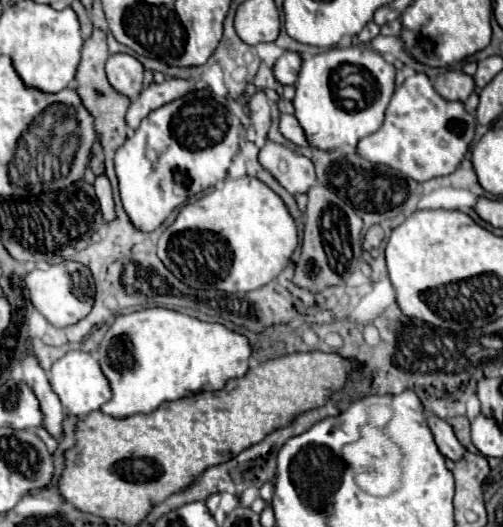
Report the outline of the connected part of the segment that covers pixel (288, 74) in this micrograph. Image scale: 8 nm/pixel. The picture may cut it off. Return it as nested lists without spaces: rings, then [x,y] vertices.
[[[285,51],[277,63],[273,65],[273,75],[281,85],[293,85],[297,81],[297,73],[301,69],[301,57],[299,53]]]

